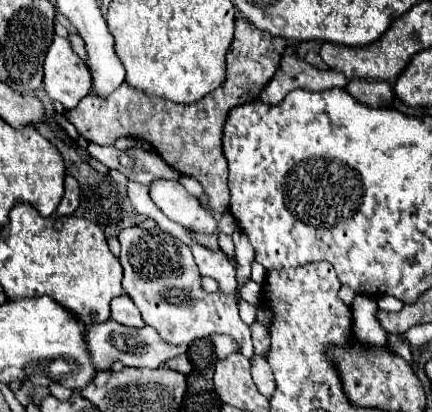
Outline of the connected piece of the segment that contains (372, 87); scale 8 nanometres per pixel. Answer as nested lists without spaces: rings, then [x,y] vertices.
[[[350,79],[346,85],[348,93],[354,95],[358,101],[366,105],[390,105],[392,103],[392,87],[384,81],[364,81],[364,79]]]

